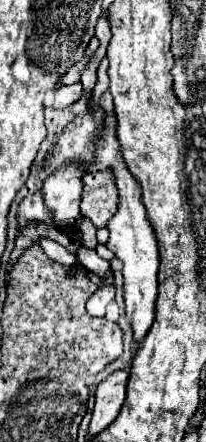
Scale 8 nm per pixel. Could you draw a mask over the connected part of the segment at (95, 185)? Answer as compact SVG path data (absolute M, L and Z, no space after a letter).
M90 169L84 177L84 191L80 201L82 217L88 217L96 229L106 227L110 215L114 215L114 199L118 199L118 191L114 191L114 179L106 175L106 171Z

